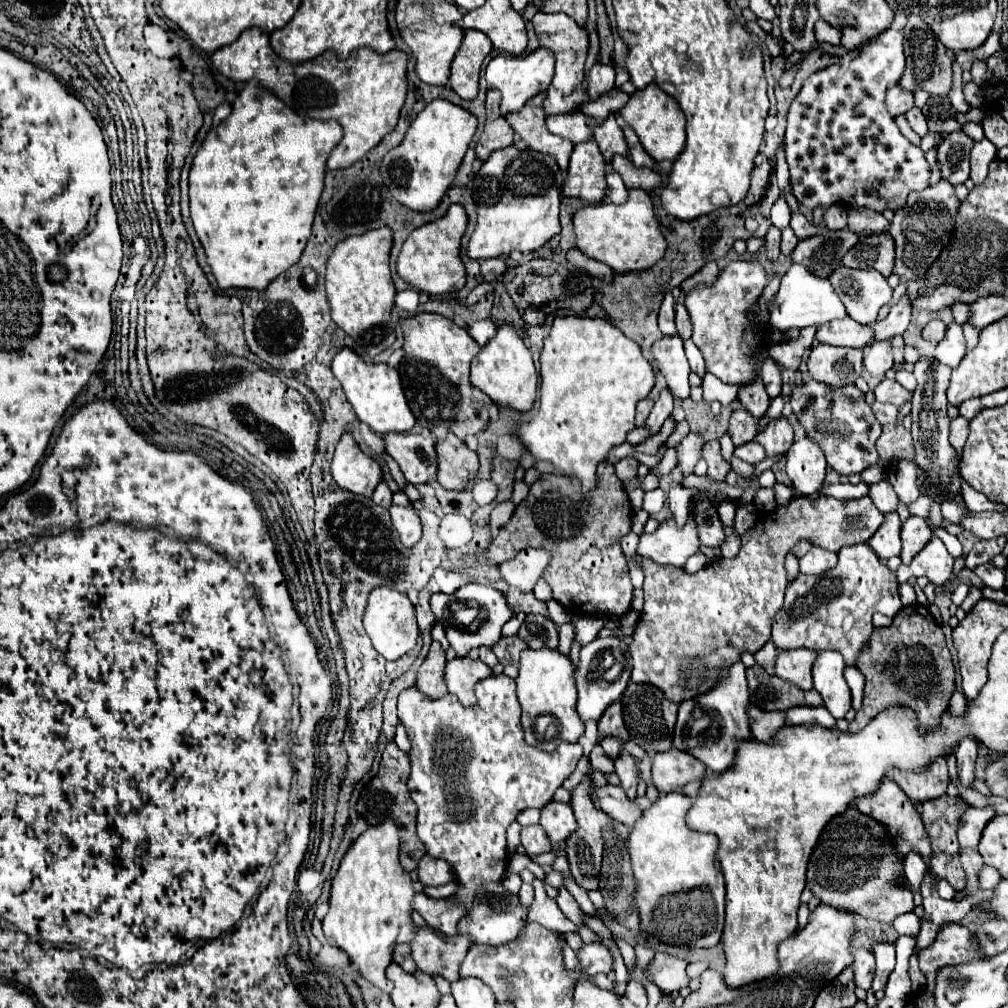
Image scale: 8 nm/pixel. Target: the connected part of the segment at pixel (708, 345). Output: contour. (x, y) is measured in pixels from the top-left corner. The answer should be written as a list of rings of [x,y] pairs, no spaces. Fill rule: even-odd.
[[[731,261],[713,285],[699,285],[685,299],[685,307],[693,321],[691,339],[703,353],[707,371],[715,373],[723,383],[745,385],[757,377],[753,371],[755,353],[765,335],[749,319],[749,307],[763,293],[765,285],[767,275],[757,261]]]

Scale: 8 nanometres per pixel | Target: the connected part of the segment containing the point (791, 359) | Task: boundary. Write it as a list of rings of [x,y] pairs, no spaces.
[[[808,326],[800,329],[798,339],[790,342],[772,345],[768,349],[769,356],[781,366],[797,370],[805,349],[811,347],[818,326]]]

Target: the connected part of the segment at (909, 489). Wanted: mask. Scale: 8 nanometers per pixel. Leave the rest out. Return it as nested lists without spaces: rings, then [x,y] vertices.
[[[910,460],[899,462],[896,469],[888,473],[888,480],[895,487],[897,497],[905,505],[913,503],[921,495],[919,487],[917,487],[917,469]]]

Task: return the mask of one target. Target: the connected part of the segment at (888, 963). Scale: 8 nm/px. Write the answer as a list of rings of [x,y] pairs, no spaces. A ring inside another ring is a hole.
[[[877,943],[877,945],[873,947],[873,955],[875,955],[875,959],[877,959],[877,971],[875,971],[871,989],[877,992],[885,988],[888,976],[895,967],[895,944]]]

